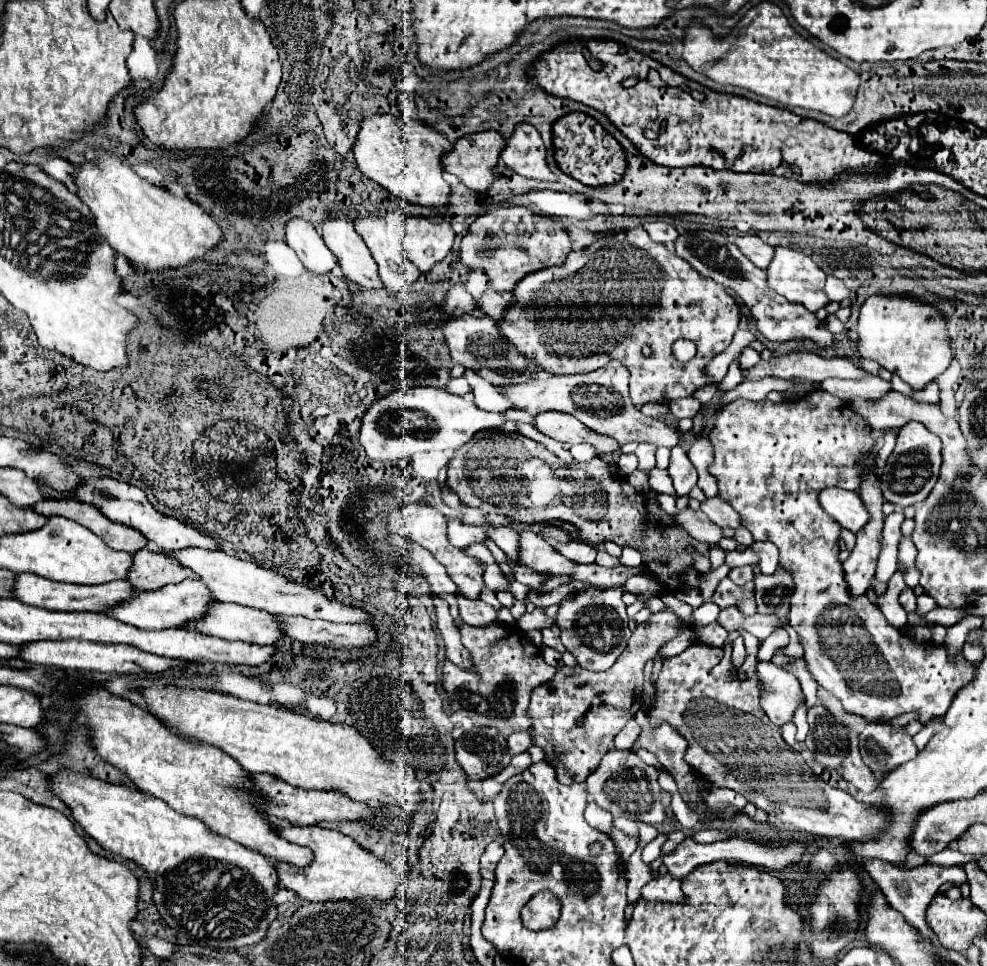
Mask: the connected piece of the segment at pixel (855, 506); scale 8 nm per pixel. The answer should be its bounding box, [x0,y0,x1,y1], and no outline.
[819,488,869,532]

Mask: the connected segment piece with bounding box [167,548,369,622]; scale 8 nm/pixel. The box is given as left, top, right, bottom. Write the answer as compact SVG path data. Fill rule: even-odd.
M183 548L183 550L175 550L175 552L167 552L167 556L171 560L175 560L179 566L191 568L195 574L199 574L201 582L209 588L211 596L219 602L235 602L241 606L265 610L269 614L321 618L327 622L369 622L369 614L355 606L345 606L341 602L327 600L319 590L309 588L307 584L289 582L285 576L275 574L273 570L265 570L253 562L245 562L235 556L227 556L221 550Z

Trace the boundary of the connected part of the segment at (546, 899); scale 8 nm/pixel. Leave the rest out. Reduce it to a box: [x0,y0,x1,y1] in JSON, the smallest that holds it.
[521,894,559,928]

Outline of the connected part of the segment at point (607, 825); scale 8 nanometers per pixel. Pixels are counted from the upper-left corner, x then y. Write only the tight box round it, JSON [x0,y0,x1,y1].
[585,802,613,834]

